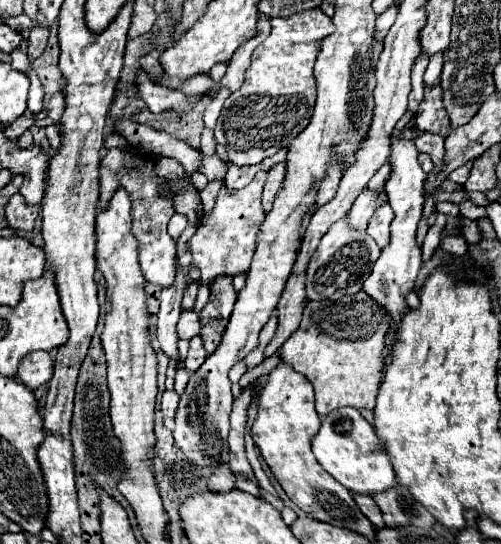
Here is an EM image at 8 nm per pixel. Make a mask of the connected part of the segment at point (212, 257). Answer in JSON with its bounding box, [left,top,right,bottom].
[187,171,267,285]

